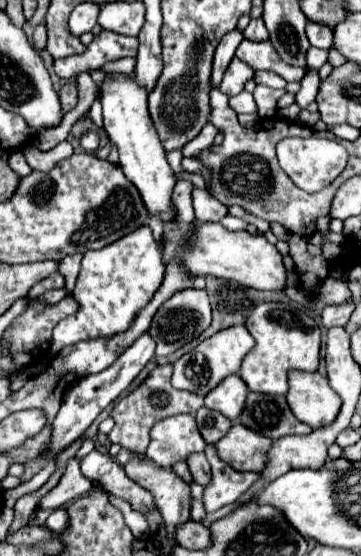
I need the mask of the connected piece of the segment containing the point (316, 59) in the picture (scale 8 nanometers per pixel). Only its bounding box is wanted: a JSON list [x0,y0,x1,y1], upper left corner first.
[308,47,328,69]

